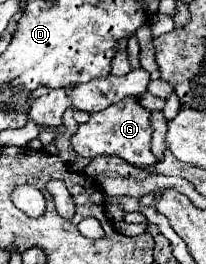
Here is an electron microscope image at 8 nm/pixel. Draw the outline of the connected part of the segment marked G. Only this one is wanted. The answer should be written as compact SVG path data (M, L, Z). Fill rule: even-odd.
M129 97L99 113L93 113L87 123L79 125L77 133L71 139L71 145L81 157L113 155L135 167L149 167L157 163L155 155L151 153L151 133L151 111L141 107L141 103L135 97Z

